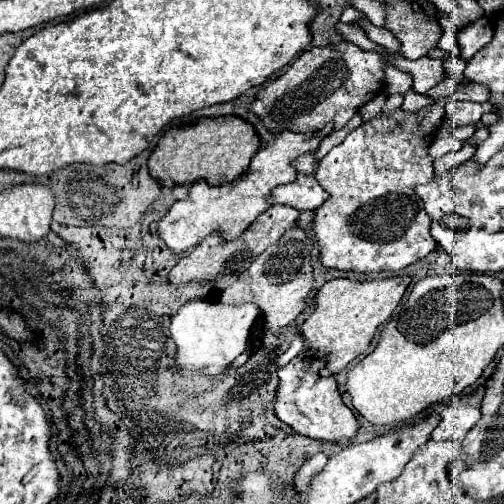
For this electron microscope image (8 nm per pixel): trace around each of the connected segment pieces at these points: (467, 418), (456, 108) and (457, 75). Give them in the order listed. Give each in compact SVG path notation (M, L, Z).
M452 402L446 412L442 422L434 428L432 440L462 440L466 432L480 420L480 408L470 408L470 406L458 406L458 402Z
M454 96L448 98L448 116L456 124L468 124L468 122L478 122L484 112L490 112L490 108L484 104L474 104L474 102L460 102Z
M448 58L446 60L446 68L448 68L448 76L458 84L458 86L464 86L468 84L468 80L464 78L464 68L466 68L466 62L462 58Z

